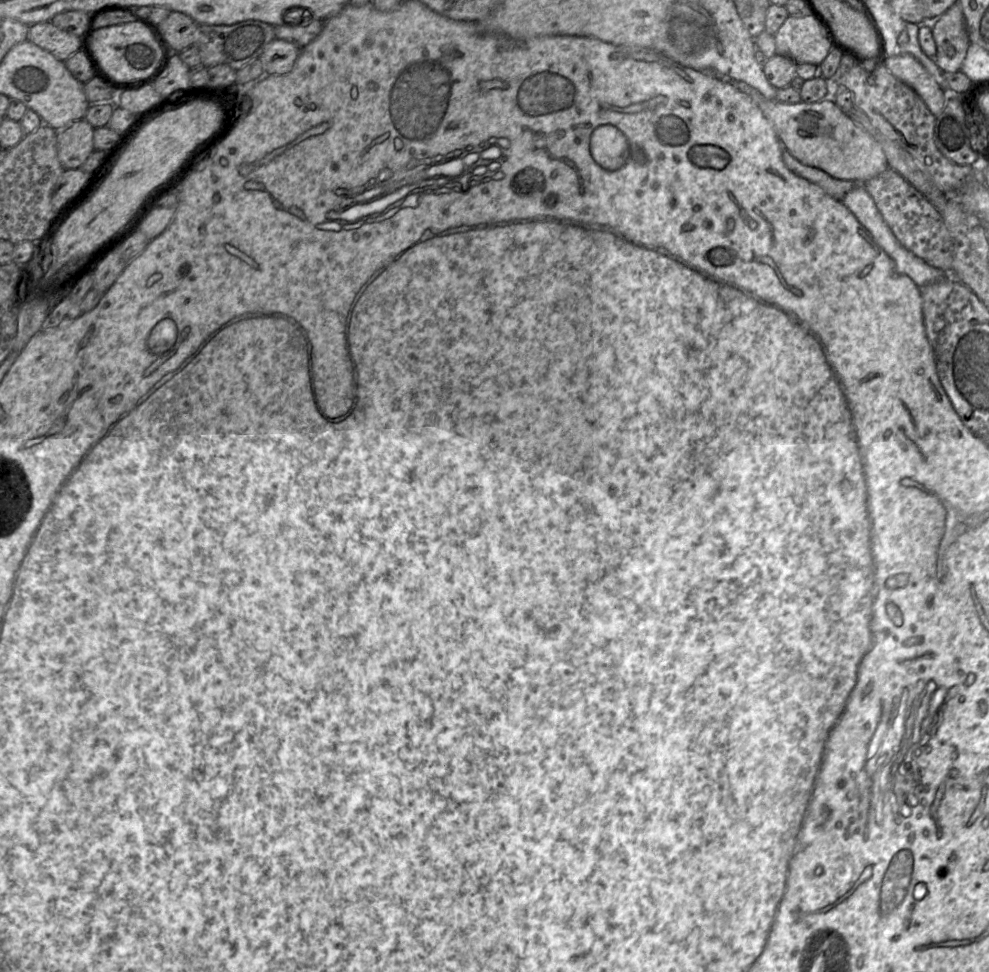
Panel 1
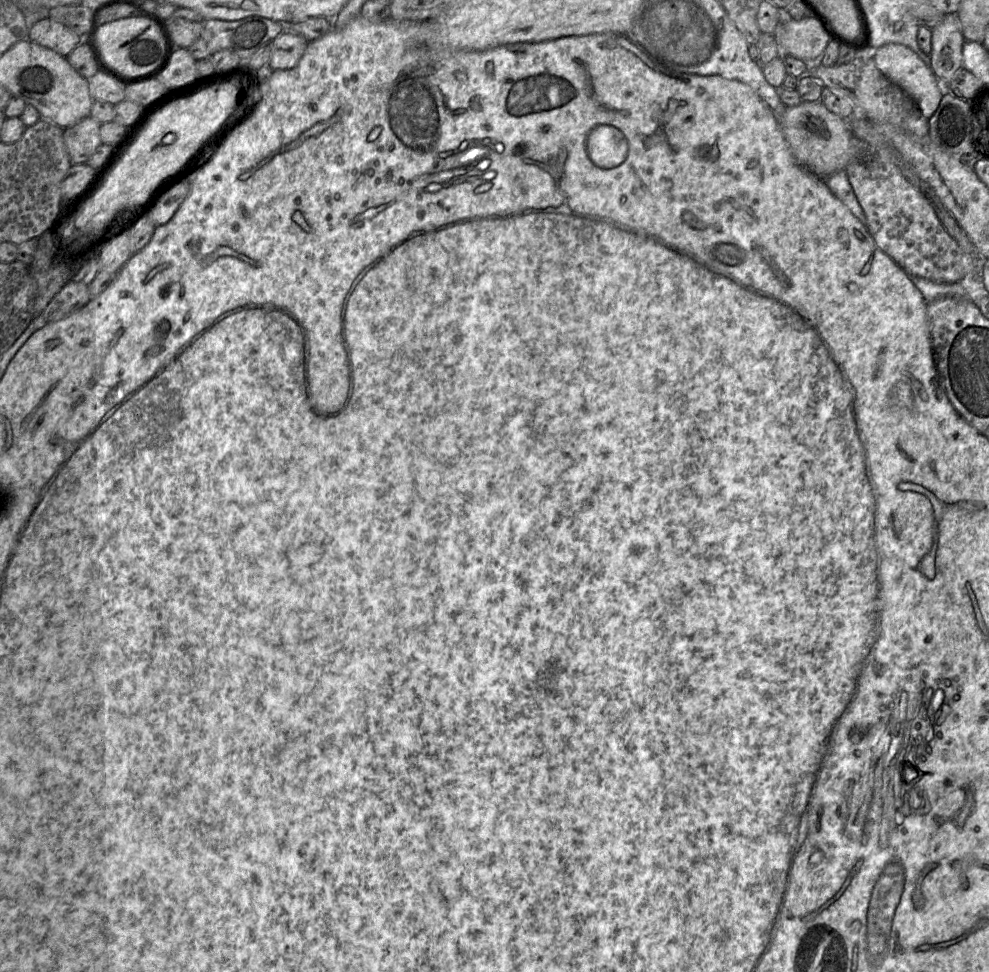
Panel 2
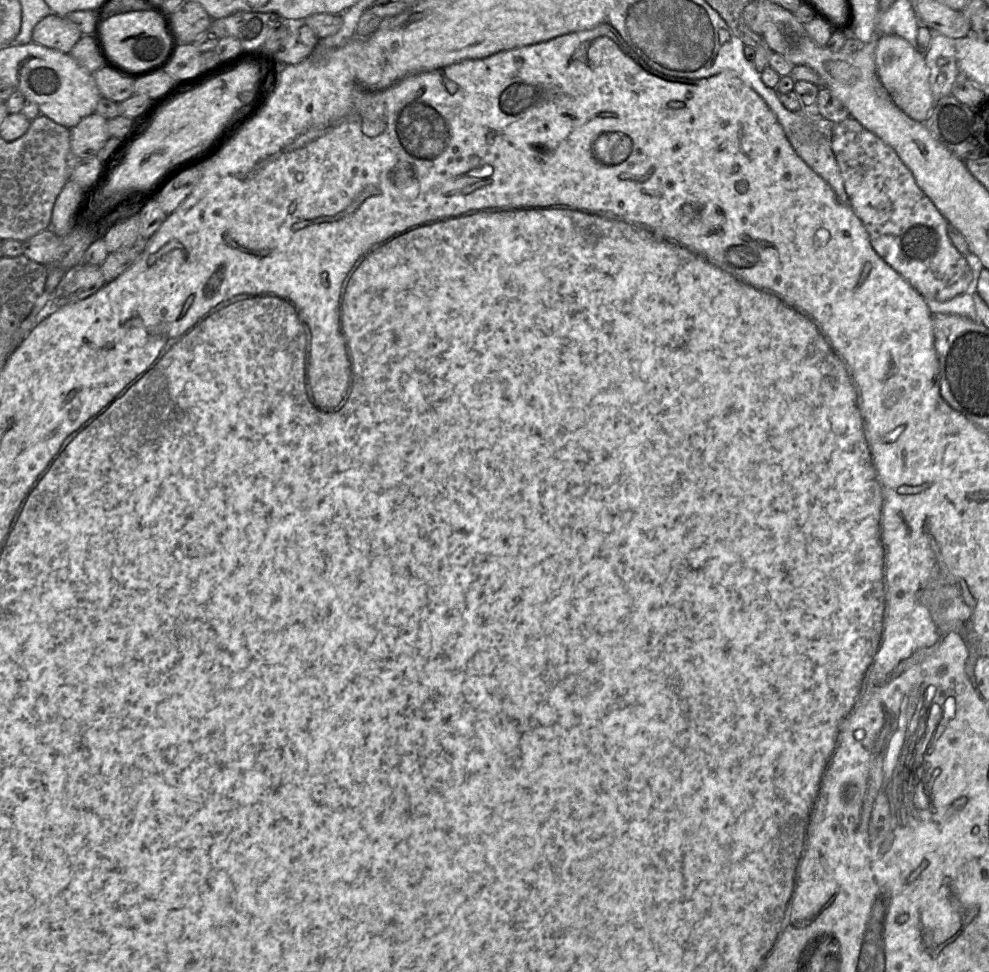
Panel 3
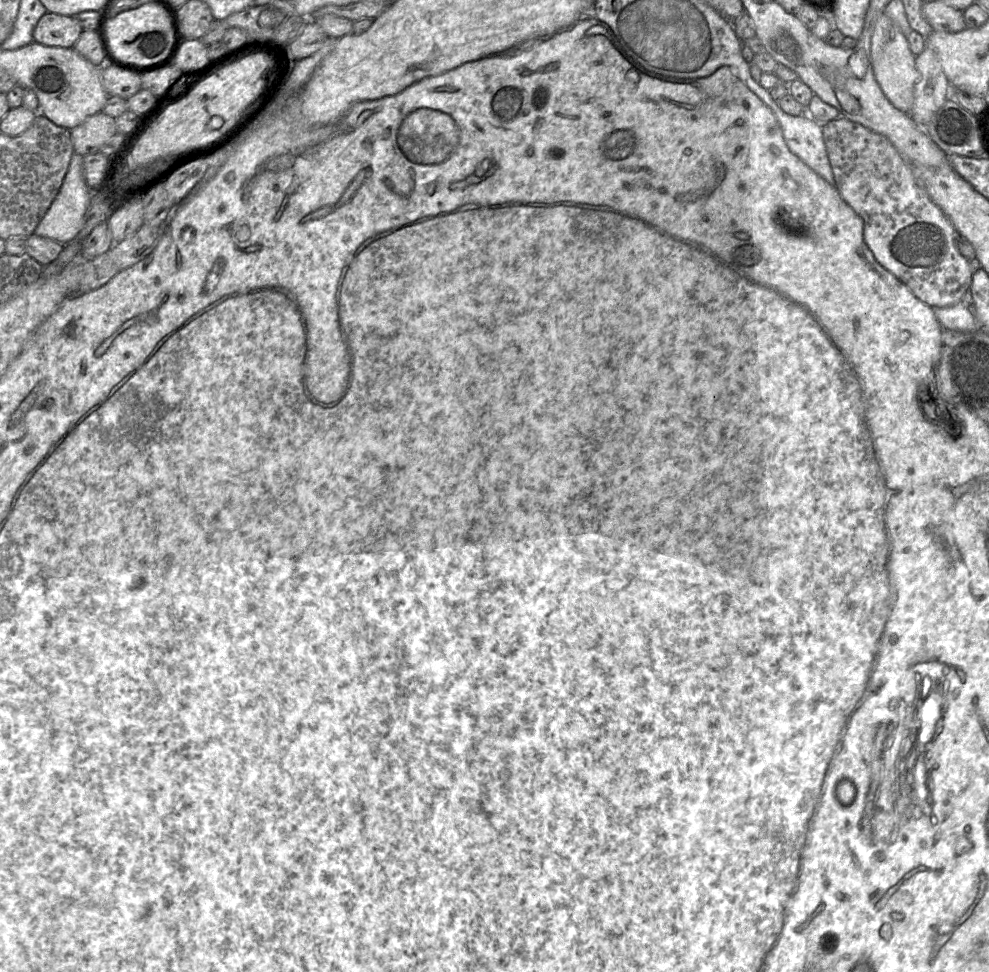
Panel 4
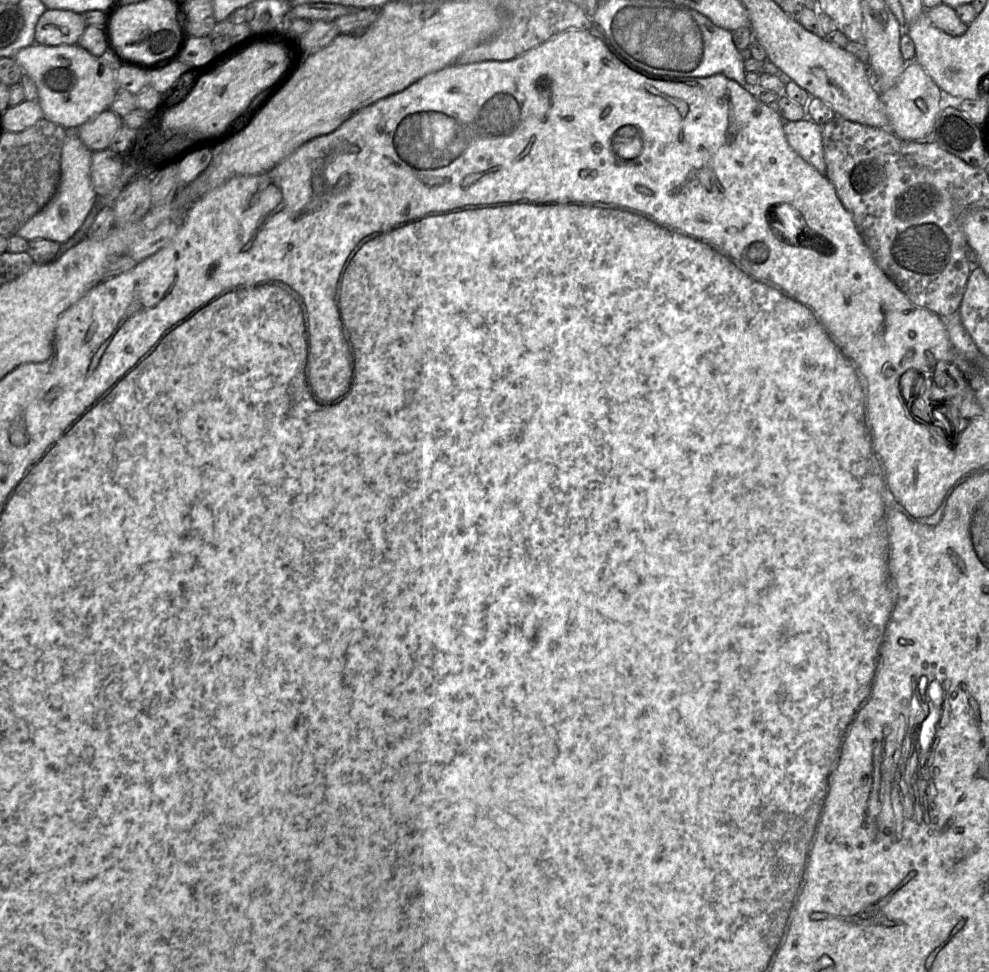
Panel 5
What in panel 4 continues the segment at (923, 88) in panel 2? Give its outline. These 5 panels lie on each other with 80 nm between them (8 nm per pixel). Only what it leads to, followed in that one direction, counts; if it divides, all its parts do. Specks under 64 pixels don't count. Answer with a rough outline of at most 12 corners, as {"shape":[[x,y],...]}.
{"shape":[[885,13],[876,20],[873,73],[895,108],[909,114],[916,56]]}

